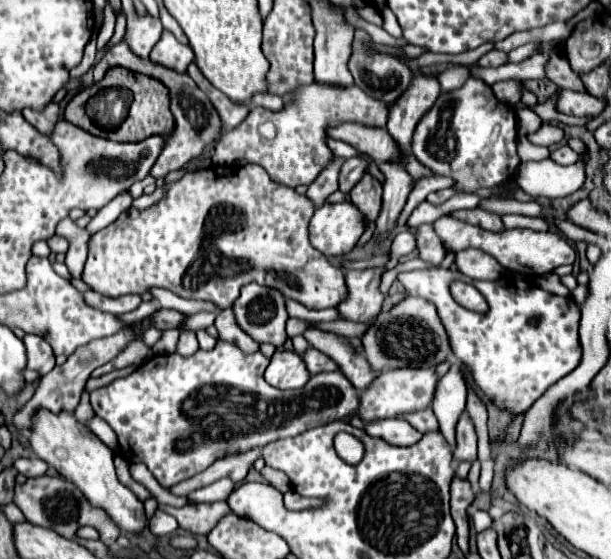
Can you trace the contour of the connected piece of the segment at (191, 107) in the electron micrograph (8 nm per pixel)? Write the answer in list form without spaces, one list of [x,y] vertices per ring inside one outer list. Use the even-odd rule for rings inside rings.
[[[118,43],[108,53],[104,53],[104,57],[94,65],[94,81],[100,81],[104,77],[104,73],[108,69],[112,69],[112,67],[124,67],[128,71],[144,73],[148,77],[154,77],[154,79],[162,81],[170,89],[170,109],[172,109],[172,115],[176,119],[176,129],[174,129],[174,133],[170,137],[166,137],[166,149],[162,149],[158,161],[154,163],[152,171],[150,171],[152,177],[162,179],[170,171],[180,169],[190,159],[198,157],[204,151],[206,145],[210,145],[212,141],[216,141],[220,137],[220,133],[222,133],[220,115],[216,113],[216,109],[210,103],[210,99],[206,97],[206,93],[200,91],[198,85],[188,75],[180,75],[180,73],[174,73],[172,69],[166,69],[162,65],[154,65],[150,59],[134,57],[134,53],[130,53],[130,47],[126,43]]]

